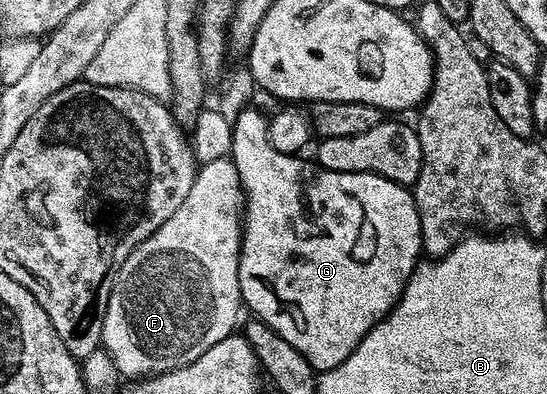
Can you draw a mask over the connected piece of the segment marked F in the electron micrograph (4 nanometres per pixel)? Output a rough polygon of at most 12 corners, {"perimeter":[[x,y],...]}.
{"perimeter":[[202,164],[113,280],[122,378],[234,336],[243,190]]}

